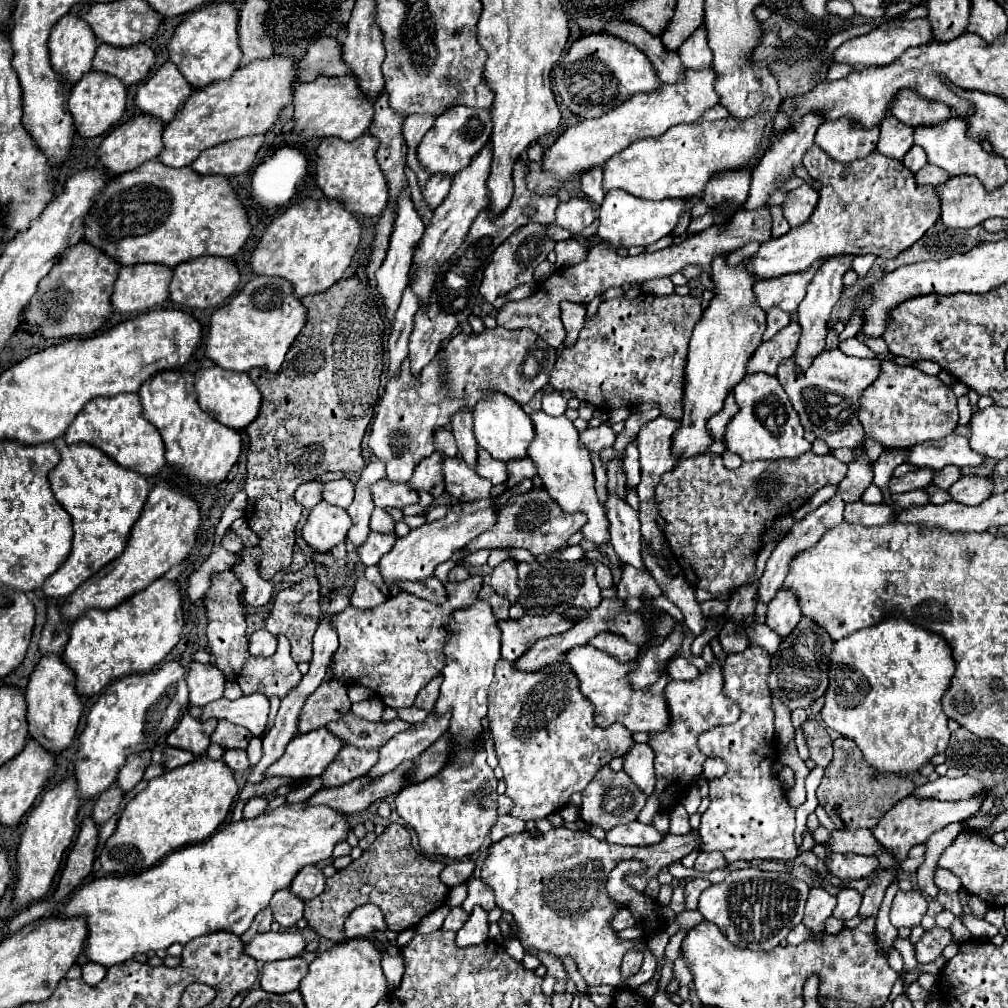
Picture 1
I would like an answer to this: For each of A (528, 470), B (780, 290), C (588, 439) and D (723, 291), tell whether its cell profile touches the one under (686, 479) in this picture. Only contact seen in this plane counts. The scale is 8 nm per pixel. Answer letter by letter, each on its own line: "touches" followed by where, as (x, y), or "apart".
A: apart
B: apart
C: apart
D: touches (692, 456)

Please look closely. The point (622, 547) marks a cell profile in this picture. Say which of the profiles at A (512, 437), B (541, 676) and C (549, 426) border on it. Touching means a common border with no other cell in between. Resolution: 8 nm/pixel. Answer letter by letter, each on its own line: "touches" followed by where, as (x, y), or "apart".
A: apart
B: apart
C: touches (607, 522)

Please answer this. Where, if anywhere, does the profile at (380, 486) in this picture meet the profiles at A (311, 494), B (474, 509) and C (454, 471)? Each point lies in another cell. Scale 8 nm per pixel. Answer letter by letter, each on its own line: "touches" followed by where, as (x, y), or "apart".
A: apart
B: apart
C: apart

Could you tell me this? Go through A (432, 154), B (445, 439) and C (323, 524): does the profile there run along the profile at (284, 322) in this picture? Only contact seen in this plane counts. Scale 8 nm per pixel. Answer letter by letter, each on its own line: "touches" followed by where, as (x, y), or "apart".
A: apart
B: apart
C: apart

